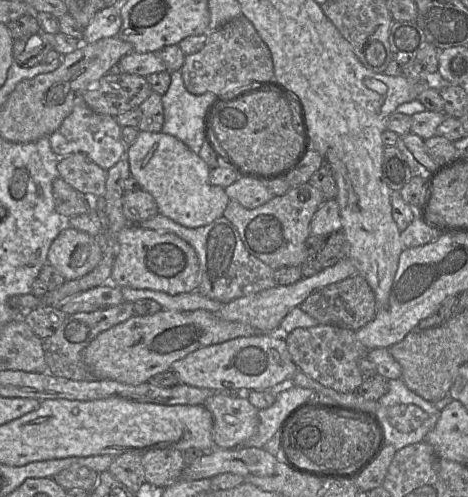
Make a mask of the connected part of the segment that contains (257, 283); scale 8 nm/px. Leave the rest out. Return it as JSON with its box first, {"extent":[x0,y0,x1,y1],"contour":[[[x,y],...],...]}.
{"extent":[140,214,277,304],"contour":[[[157,214],[140,223],[140,226],[175,234],[195,249],[201,268],[198,290],[210,299],[226,304],[240,297],[277,286],[274,270],[247,251],[236,227],[224,216],[206,226],[187,228],[162,214]]]}

